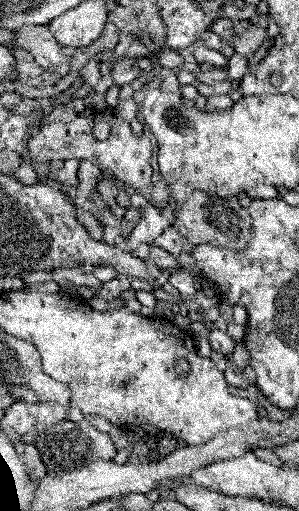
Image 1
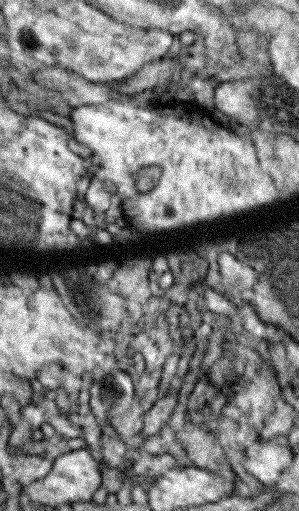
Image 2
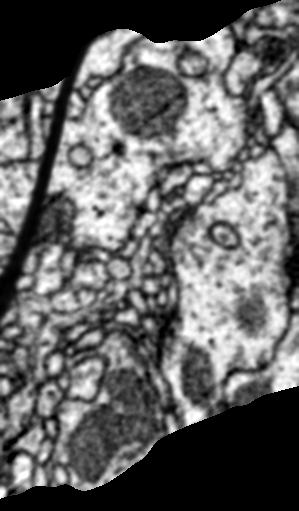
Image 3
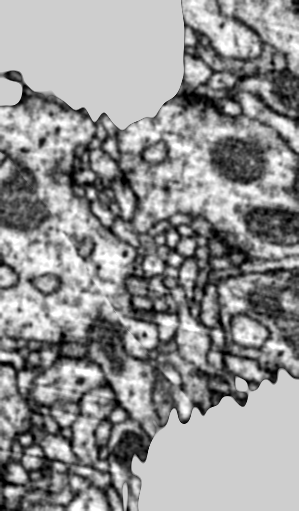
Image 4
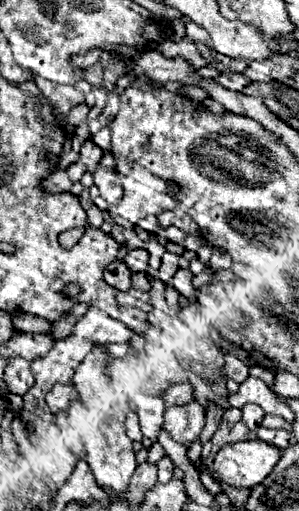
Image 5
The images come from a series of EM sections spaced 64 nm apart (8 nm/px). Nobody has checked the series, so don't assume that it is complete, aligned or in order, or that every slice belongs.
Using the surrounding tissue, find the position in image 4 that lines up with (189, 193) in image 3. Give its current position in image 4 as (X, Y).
(105, 174)

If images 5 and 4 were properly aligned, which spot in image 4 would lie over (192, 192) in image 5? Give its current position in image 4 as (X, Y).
(204, 192)

